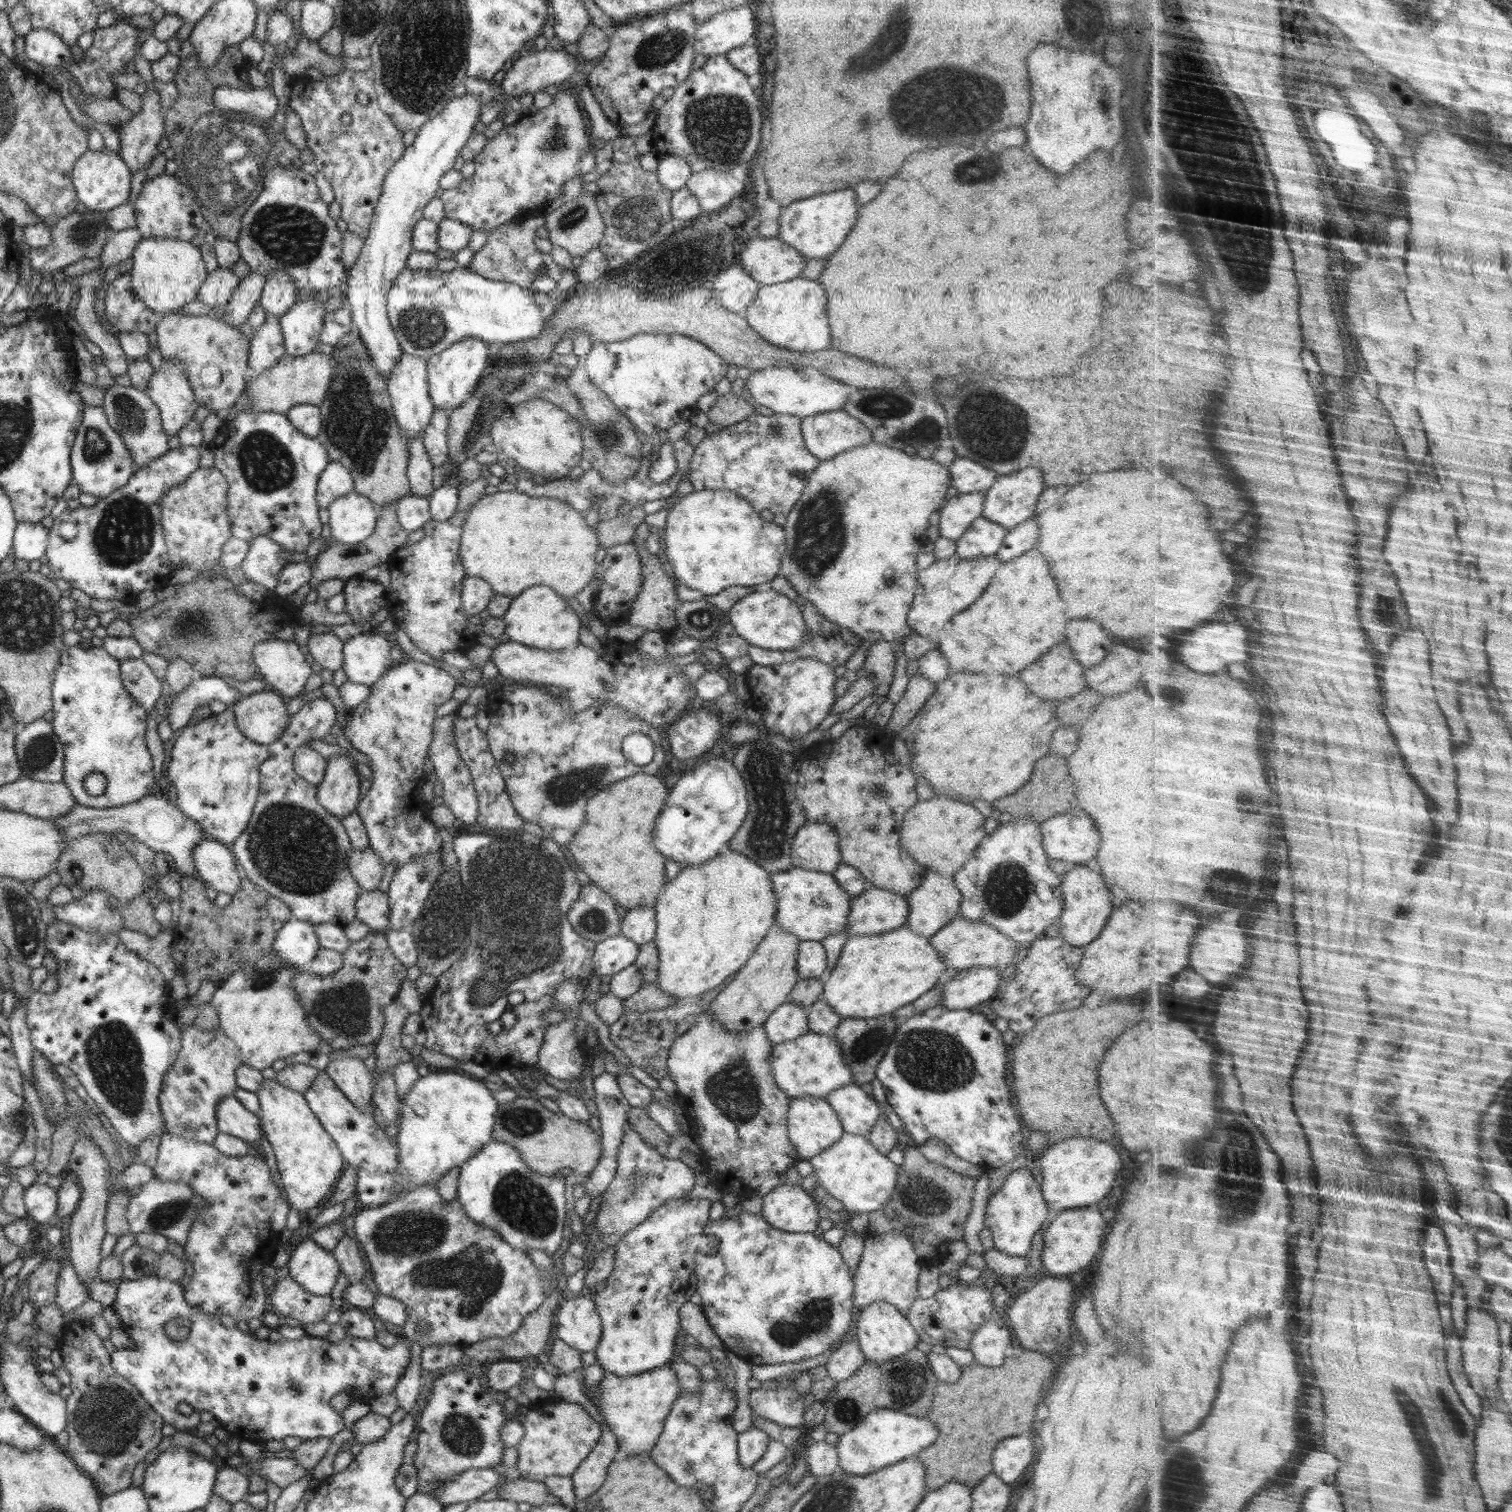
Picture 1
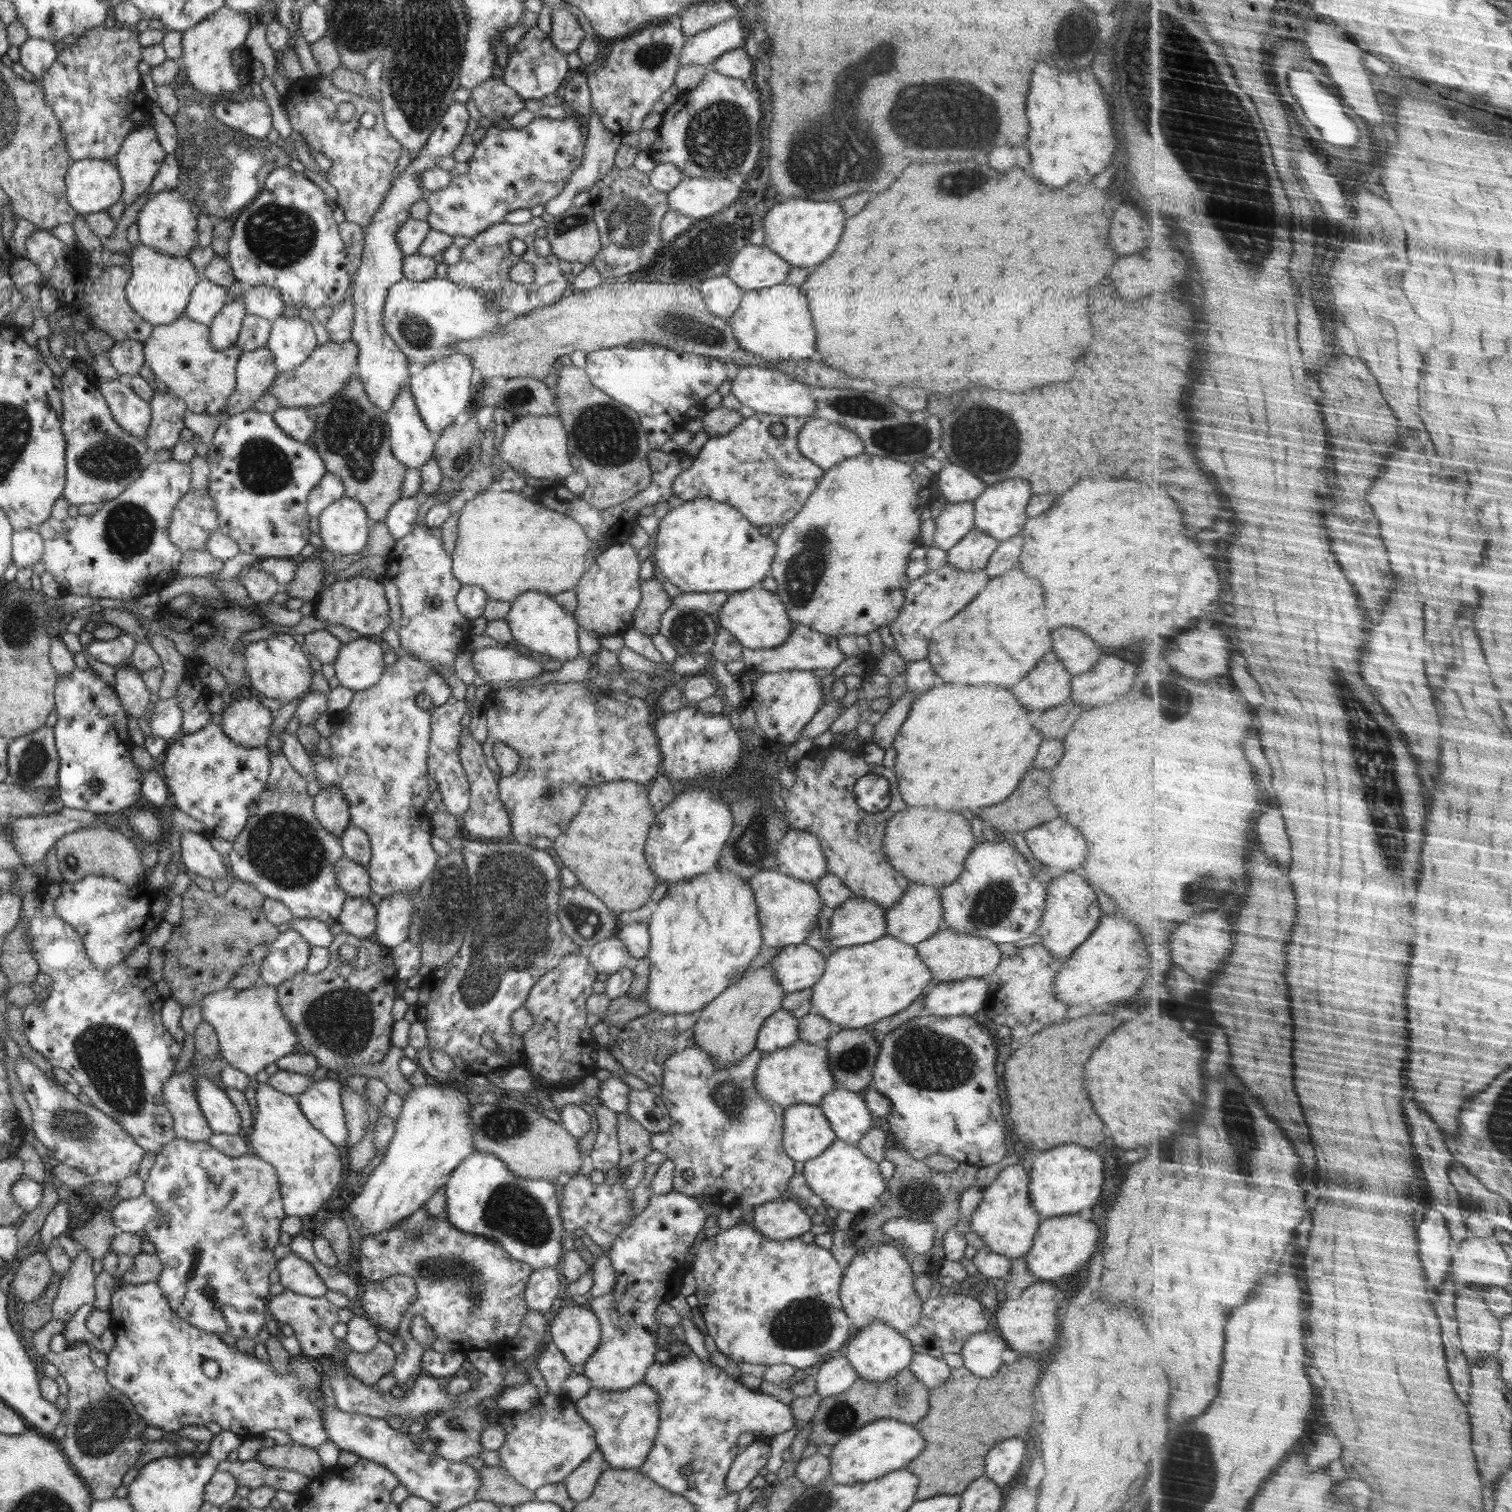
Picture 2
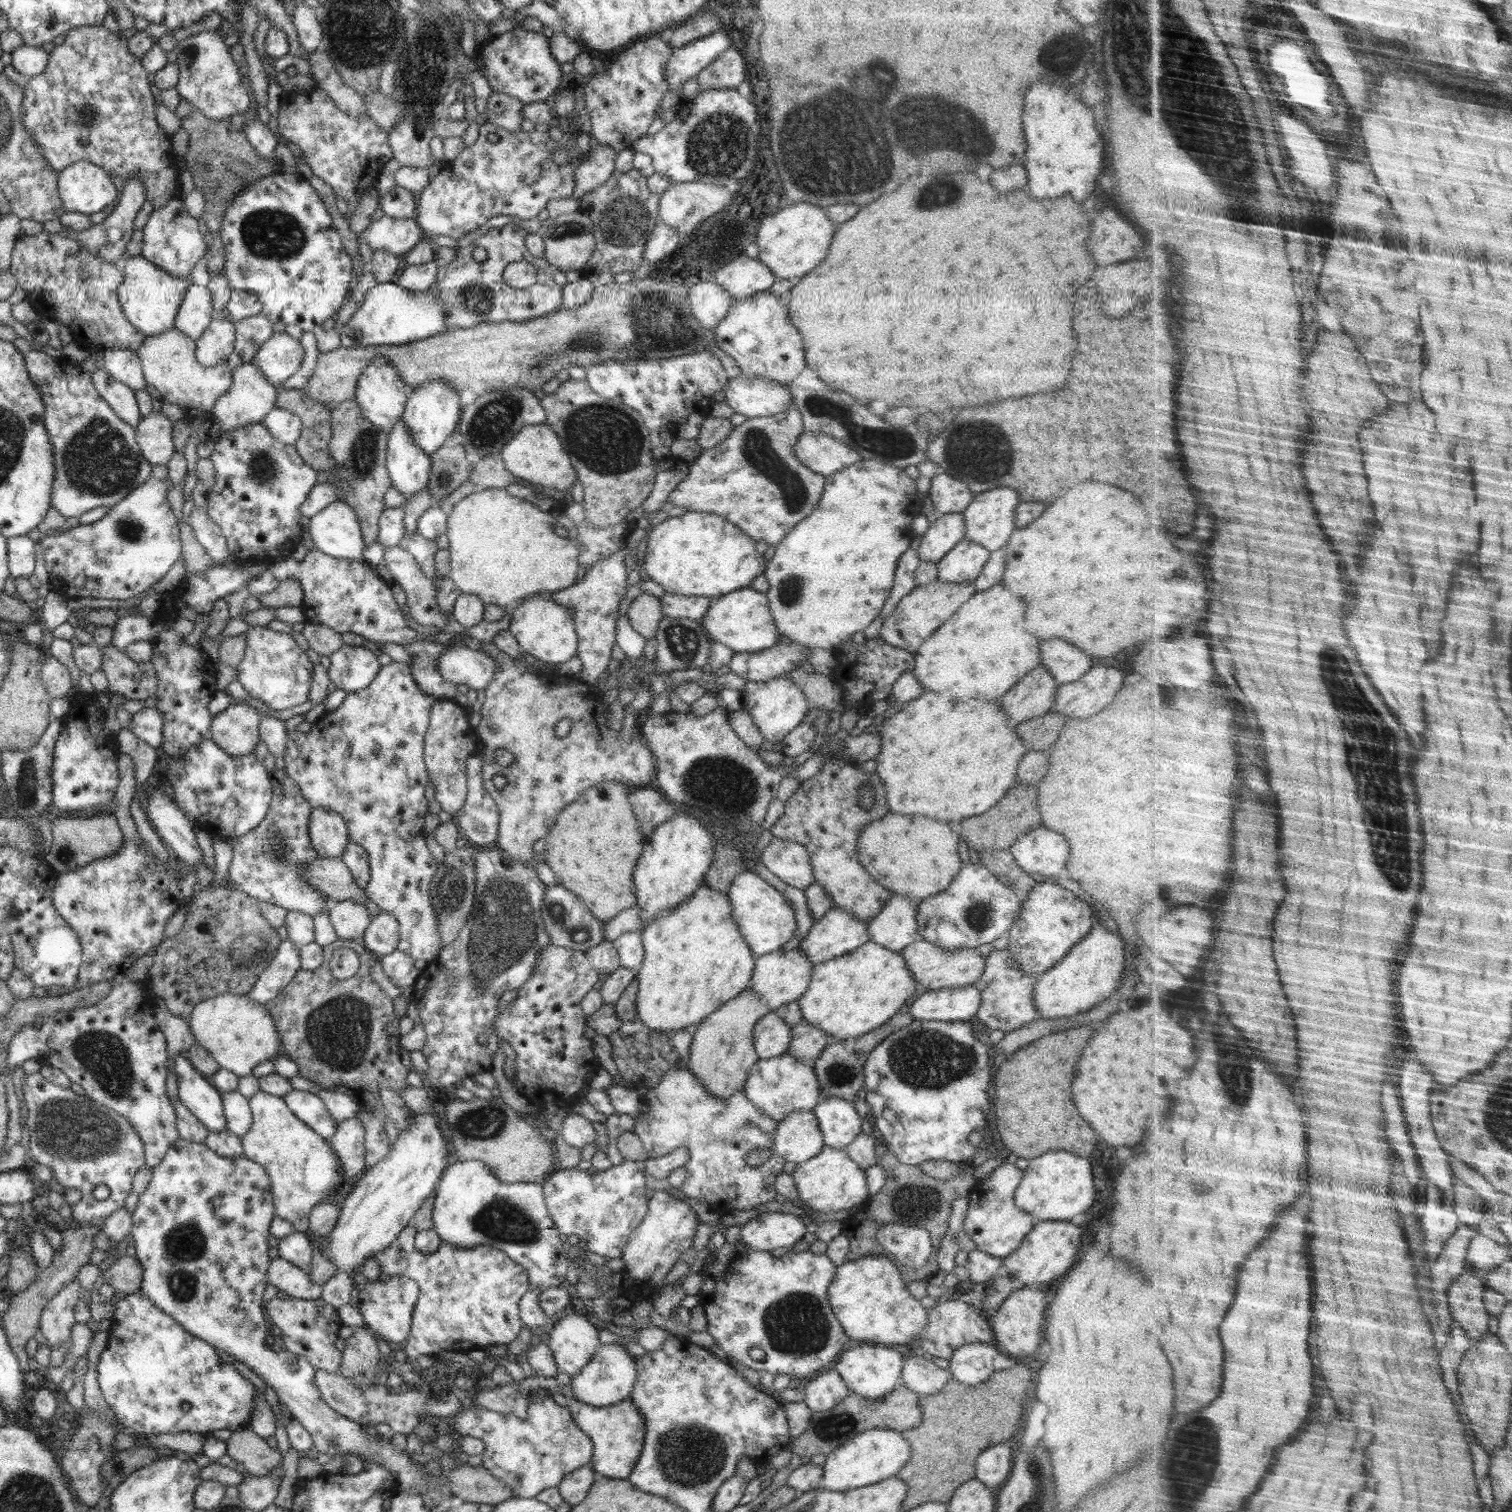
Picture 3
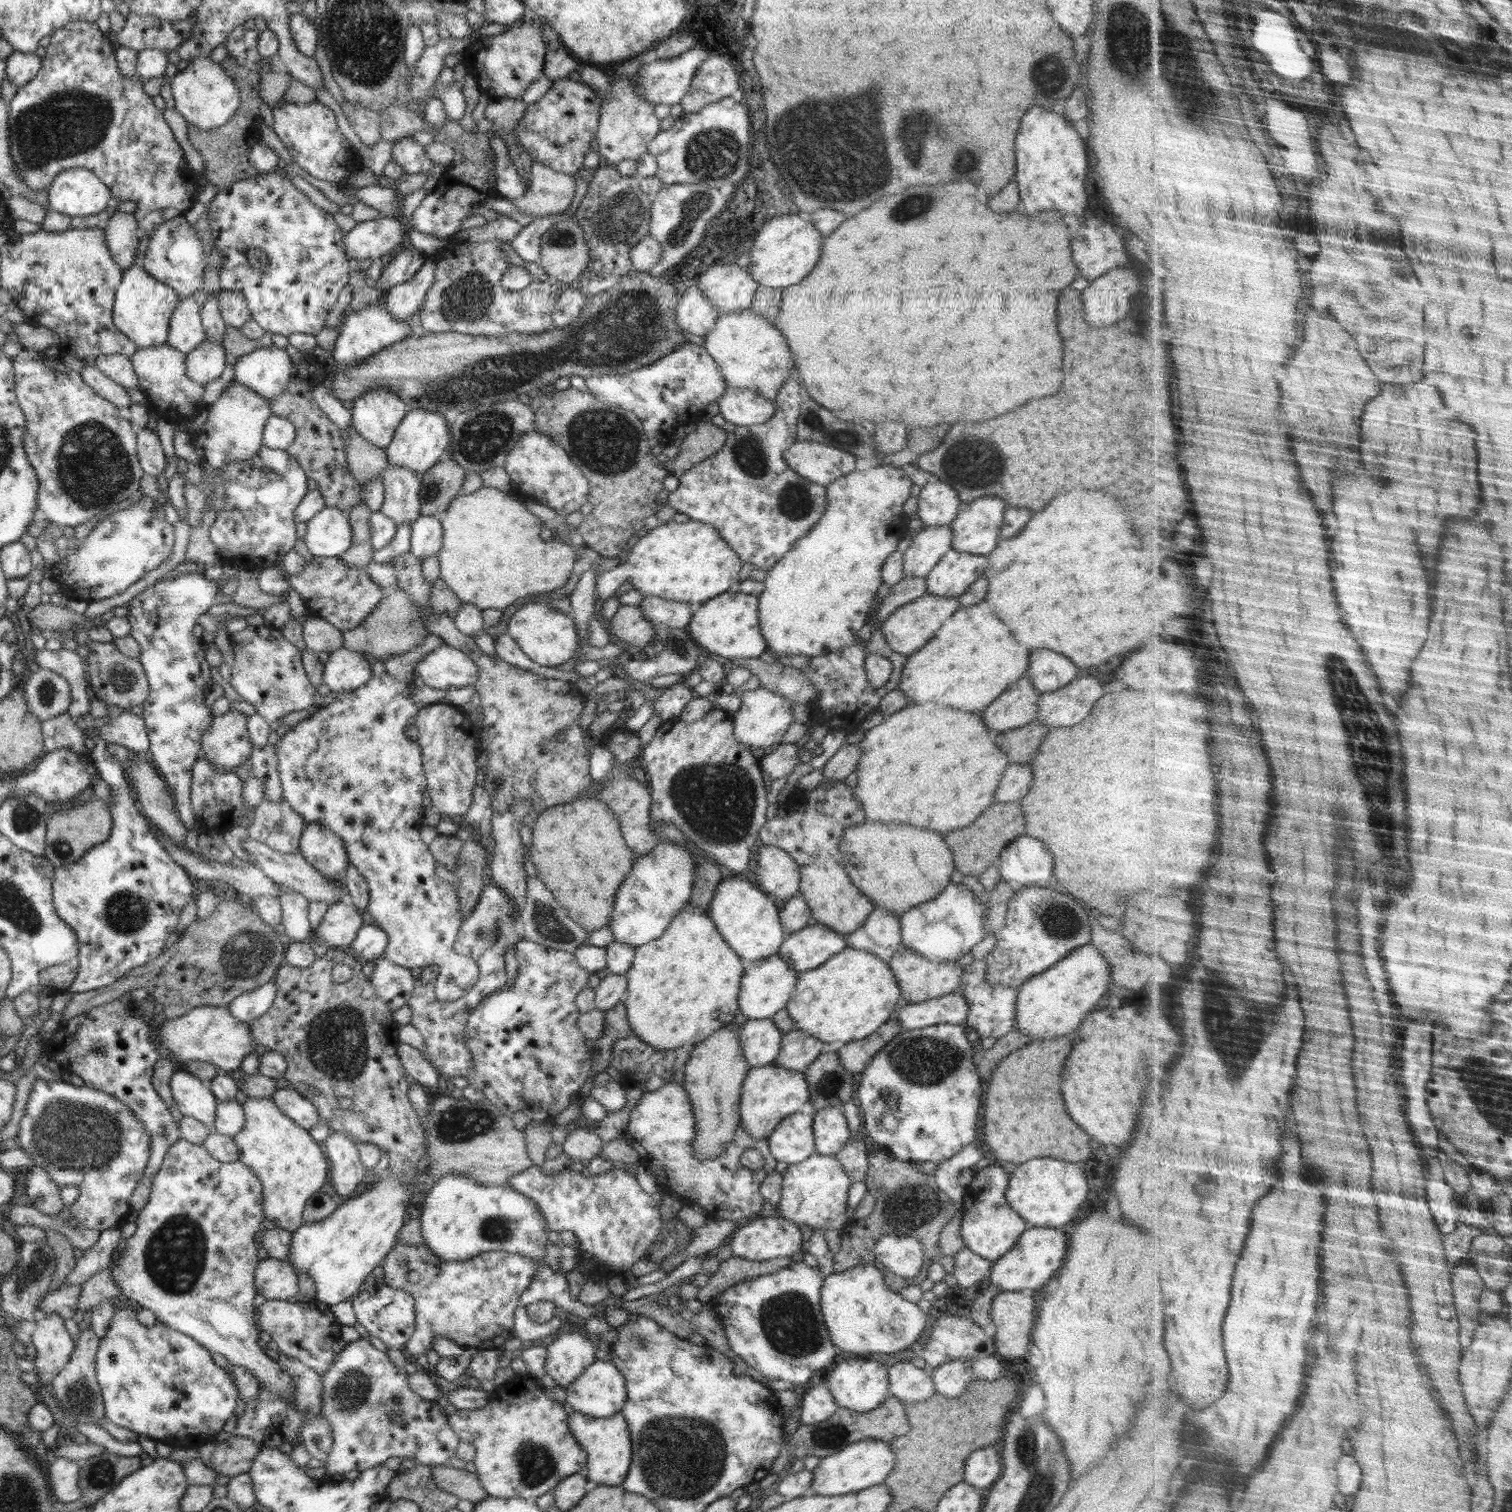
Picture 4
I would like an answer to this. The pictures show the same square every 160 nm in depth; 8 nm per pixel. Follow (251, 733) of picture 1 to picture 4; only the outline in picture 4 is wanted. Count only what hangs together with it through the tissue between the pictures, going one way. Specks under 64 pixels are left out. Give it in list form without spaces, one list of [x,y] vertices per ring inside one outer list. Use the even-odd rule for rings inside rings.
[[[237,710],[213,717],[201,738],[201,758],[220,770],[235,770],[252,754],[247,715]]]

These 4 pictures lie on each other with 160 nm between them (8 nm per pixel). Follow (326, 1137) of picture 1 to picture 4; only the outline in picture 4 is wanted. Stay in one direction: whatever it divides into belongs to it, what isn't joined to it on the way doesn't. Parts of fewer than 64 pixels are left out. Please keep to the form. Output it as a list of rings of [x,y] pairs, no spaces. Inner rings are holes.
[[[271,1097],[248,1099],[243,1104],[246,1122],[242,1130],[233,1139],[239,1150],[239,1161],[244,1163],[260,1179],[262,1183],[263,1211],[266,1220],[274,1222],[282,1230],[294,1232],[305,1222],[303,1210],[312,1194],[318,1192],[328,1176],[328,1162],[324,1157],[322,1143],[310,1136],[309,1130],[298,1126],[288,1118],[276,1105]]]

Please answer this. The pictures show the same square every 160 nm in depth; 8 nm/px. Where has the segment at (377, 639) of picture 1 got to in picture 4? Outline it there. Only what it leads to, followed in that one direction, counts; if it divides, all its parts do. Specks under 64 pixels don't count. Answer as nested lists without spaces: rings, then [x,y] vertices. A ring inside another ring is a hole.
[[[344,647],[331,652],[323,665],[323,683],[336,694],[356,690],[373,677],[364,654]]]

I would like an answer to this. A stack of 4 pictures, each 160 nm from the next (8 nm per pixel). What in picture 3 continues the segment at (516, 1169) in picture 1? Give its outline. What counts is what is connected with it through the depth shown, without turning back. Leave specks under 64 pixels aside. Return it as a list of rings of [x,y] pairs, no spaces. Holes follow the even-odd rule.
[[[480,1160],[454,1162],[448,1165],[435,1190],[432,1211],[433,1228],[444,1242],[456,1248],[492,1245],[503,1250],[513,1262],[524,1267],[532,1289],[566,1285],[565,1277],[569,1266],[567,1245],[560,1241],[560,1232],[548,1212],[541,1183],[500,1182],[489,1166]]]

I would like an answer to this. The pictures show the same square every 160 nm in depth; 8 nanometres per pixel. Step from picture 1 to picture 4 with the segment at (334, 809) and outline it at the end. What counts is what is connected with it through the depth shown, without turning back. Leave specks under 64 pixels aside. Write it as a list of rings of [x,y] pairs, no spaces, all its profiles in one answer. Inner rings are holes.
[[[316,824],[306,825],[300,837],[299,854],[328,880],[343,882],[349,864],[348,854],[342,839],[332,830]]]

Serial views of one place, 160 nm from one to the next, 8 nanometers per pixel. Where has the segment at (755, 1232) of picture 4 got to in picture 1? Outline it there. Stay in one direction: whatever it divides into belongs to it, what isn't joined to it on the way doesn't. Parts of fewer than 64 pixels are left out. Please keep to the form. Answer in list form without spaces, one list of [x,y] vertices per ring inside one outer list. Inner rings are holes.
[[[800,1183],[781,1184],[762,1200],[761,1215],[770,1226],[790,1233],[813,1233],[818,1228],[818,1203]]]

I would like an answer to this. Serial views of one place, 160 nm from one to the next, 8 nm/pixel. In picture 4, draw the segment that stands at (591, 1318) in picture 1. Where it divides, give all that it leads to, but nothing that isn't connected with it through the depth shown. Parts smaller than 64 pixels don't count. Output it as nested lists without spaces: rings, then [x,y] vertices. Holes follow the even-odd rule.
[[[558,1332],[550,1346],[546,1346],[546,1374],[554,1379],[554,1384],[568,1387],[596,1359],[596,1338],[581,1336],[578,1332]]]

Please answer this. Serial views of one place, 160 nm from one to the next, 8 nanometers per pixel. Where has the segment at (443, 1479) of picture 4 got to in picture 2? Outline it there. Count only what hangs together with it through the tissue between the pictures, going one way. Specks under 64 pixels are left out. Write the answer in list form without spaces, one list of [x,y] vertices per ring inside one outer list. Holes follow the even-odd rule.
[[[485,1466],[477,1470],[477,1473],[481,1478],[480,1488],[475,1496],[478,1500],[515,1507],[535,1499],[535,1491],[528,1490],[514,1480],[505,1468]]]

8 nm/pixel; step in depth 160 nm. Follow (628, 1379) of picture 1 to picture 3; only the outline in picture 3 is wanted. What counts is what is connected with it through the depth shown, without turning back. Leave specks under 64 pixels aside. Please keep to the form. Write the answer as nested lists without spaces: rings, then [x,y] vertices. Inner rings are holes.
[[[630,1398],[606,1407],[594,1407],[571,1399],[567,1405],[572,1419],[592,1441],[591,1465],[599,1477],[628,1479],[644,1444],[646,1432],[643,1416]]]

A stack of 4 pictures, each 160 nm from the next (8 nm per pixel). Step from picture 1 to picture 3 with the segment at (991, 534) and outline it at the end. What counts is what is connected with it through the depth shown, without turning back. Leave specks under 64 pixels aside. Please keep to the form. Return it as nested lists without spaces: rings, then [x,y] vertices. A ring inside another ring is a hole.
[[[964,538],[937,562],[937,579],[948,583],[974,582],[990,555],[983,546]]]

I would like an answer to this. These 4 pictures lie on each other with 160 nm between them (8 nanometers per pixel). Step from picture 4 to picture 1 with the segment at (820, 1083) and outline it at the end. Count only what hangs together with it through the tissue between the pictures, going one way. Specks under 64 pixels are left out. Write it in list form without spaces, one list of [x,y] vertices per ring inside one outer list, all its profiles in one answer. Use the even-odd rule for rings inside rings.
[[[880,1016],[880,1018],[844,1017],[844,1021],[834,1029],[832,1034],[839,1042],[844,1061],[852,1071],[853,1083],[869,1087],[869,1084],[875,1079],[878,1064],[894,1036],[894,1034],[888,1034],[888,1016]]]

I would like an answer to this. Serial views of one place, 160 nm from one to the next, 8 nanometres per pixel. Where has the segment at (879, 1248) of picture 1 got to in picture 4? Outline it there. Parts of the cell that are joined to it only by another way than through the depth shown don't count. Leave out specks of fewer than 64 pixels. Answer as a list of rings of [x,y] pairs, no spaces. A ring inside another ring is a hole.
[[[868,1264],[830,1274],[822,1286],[820,1305],[832,1344],[858,1356],[900,1352],[916,1344],[926,1326],[927,1316],[922,1309],[889,1290],[883,1273]]]

